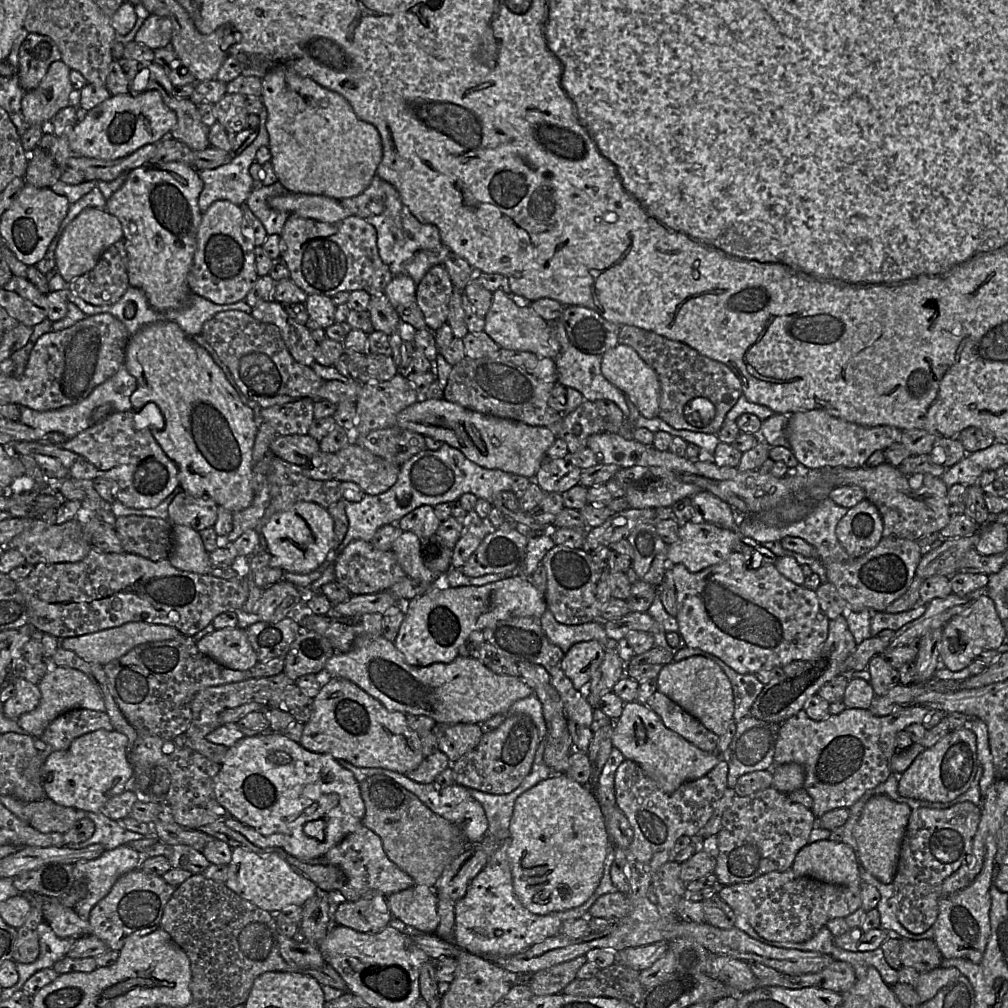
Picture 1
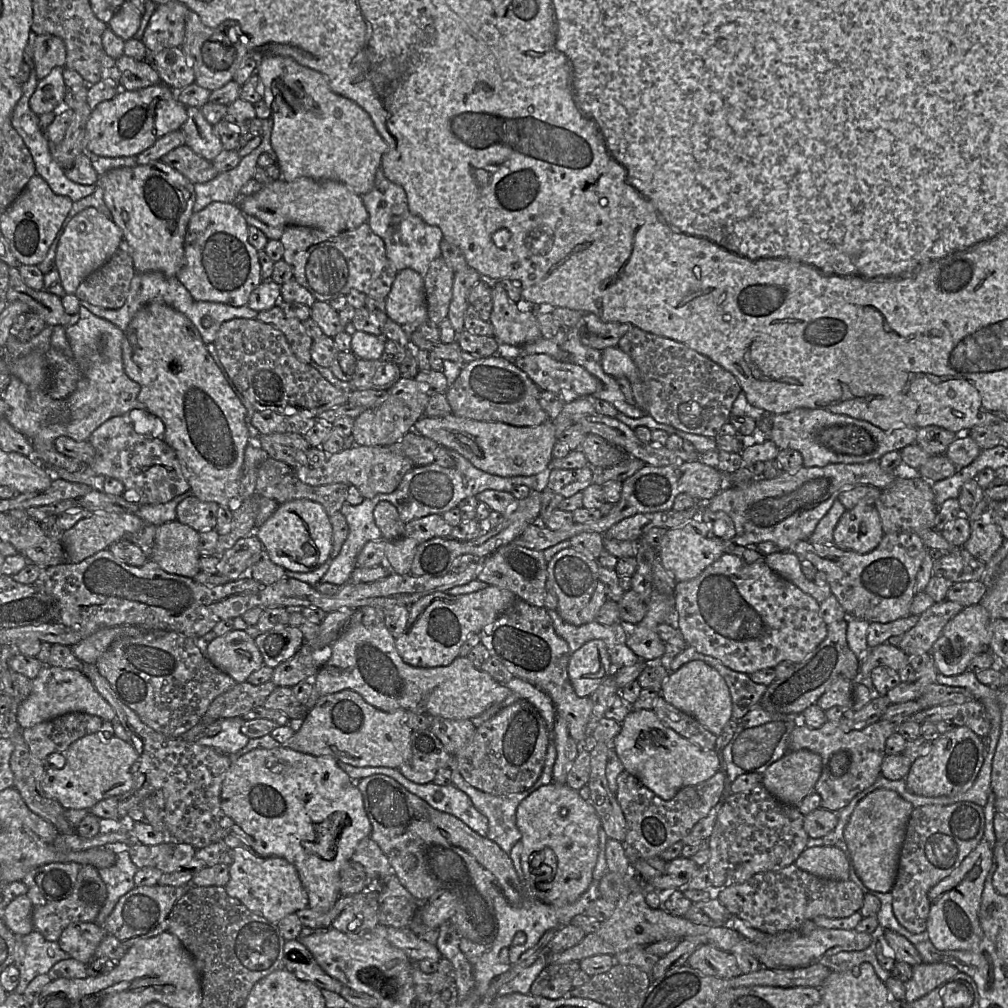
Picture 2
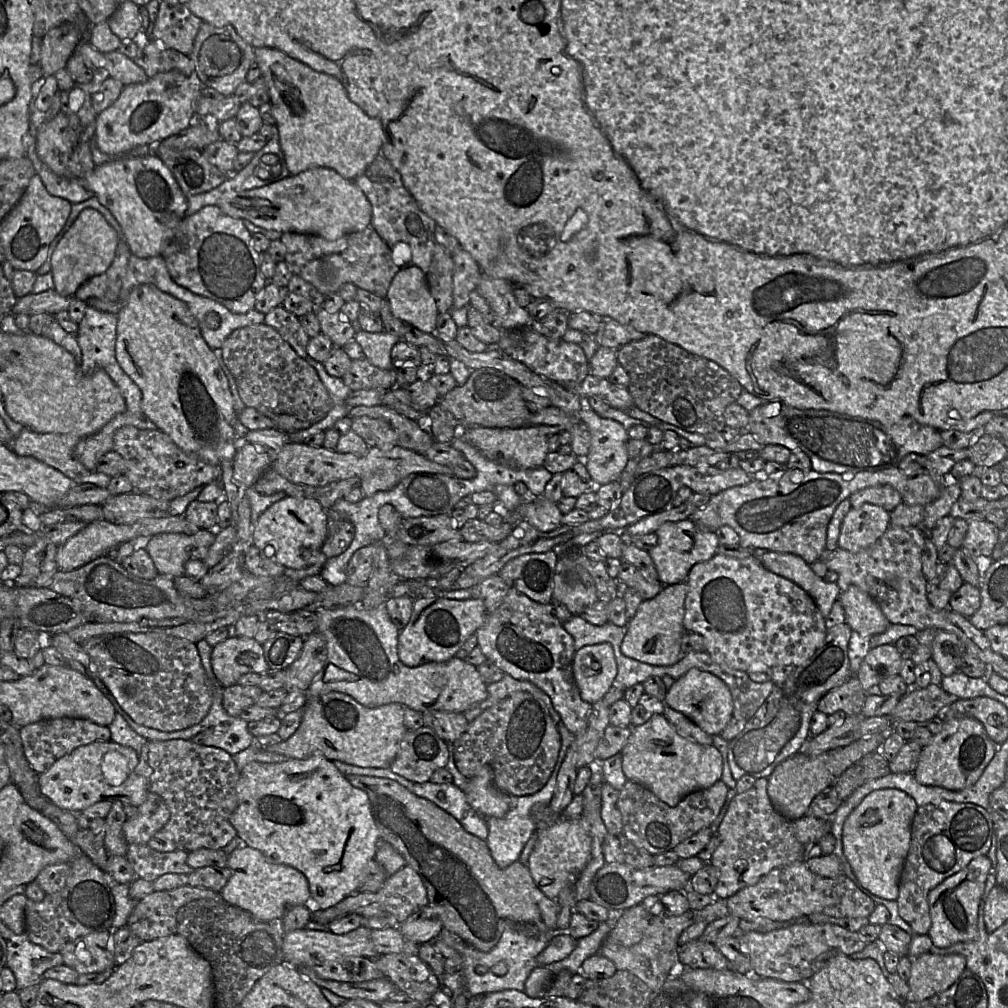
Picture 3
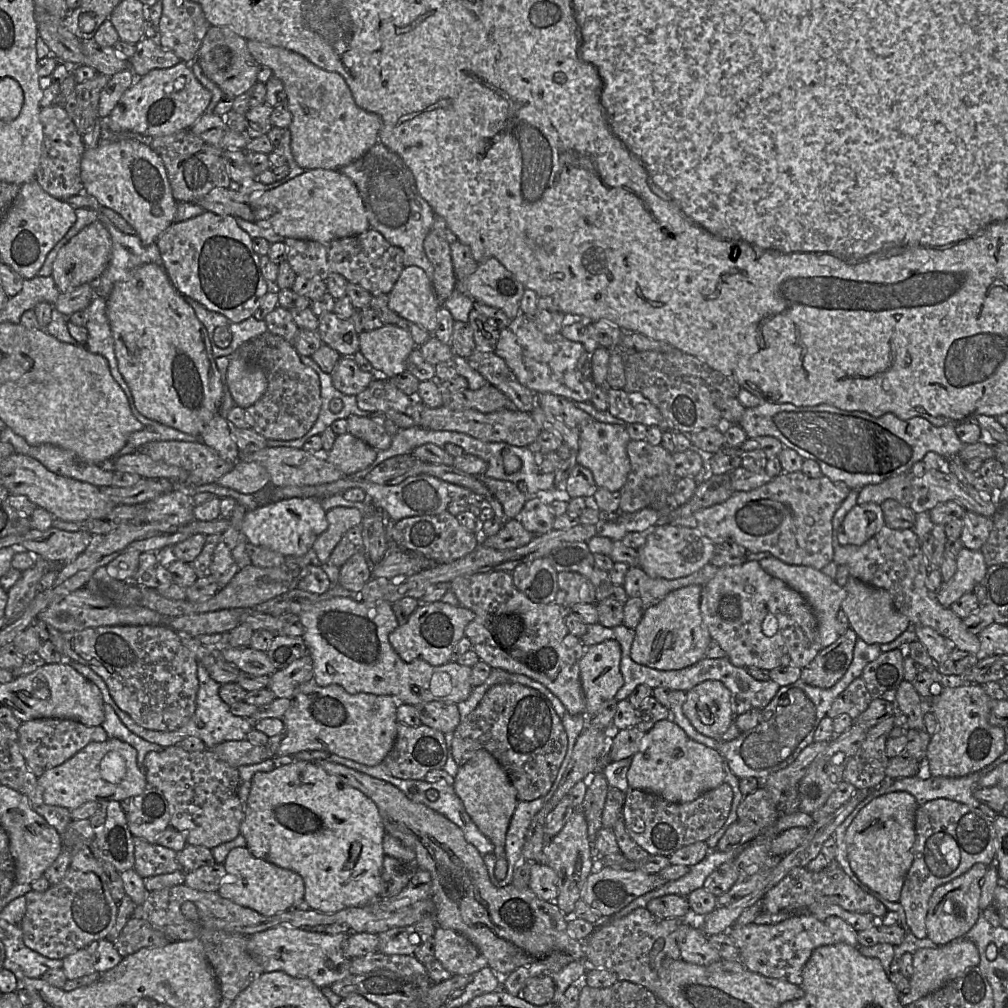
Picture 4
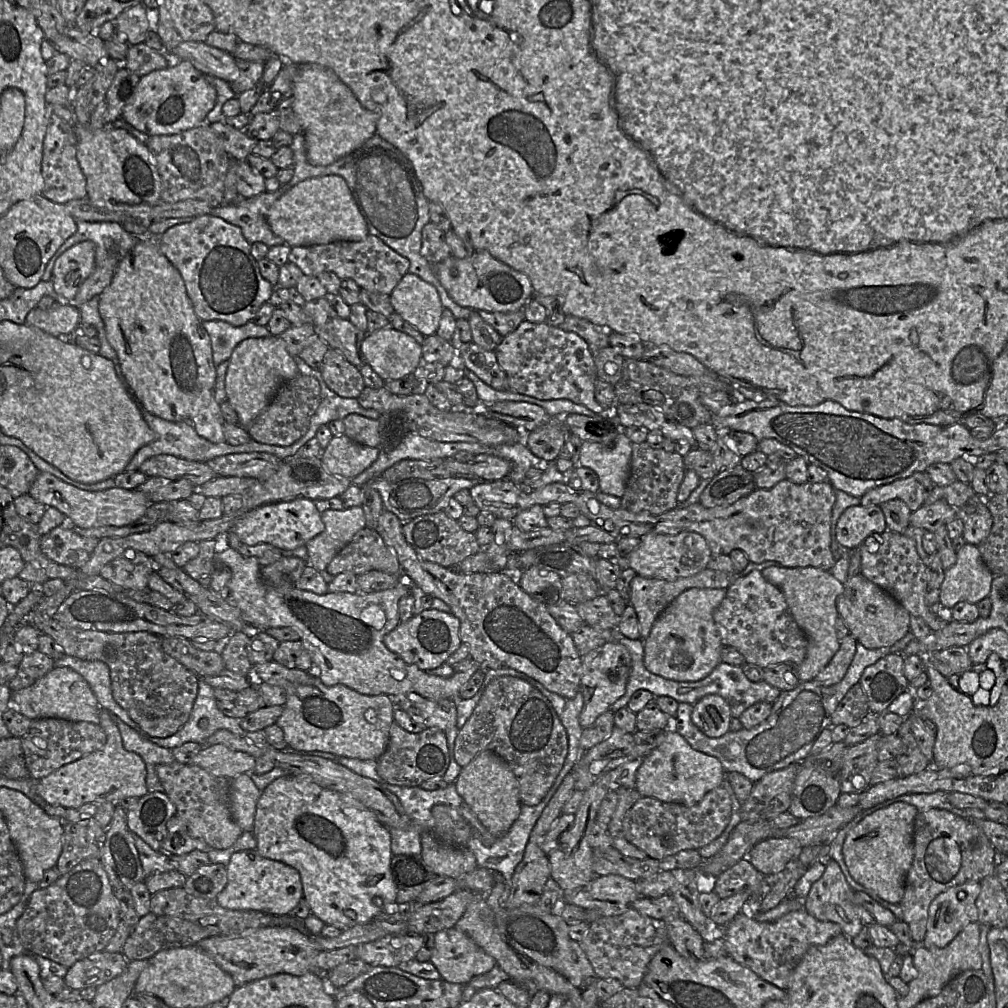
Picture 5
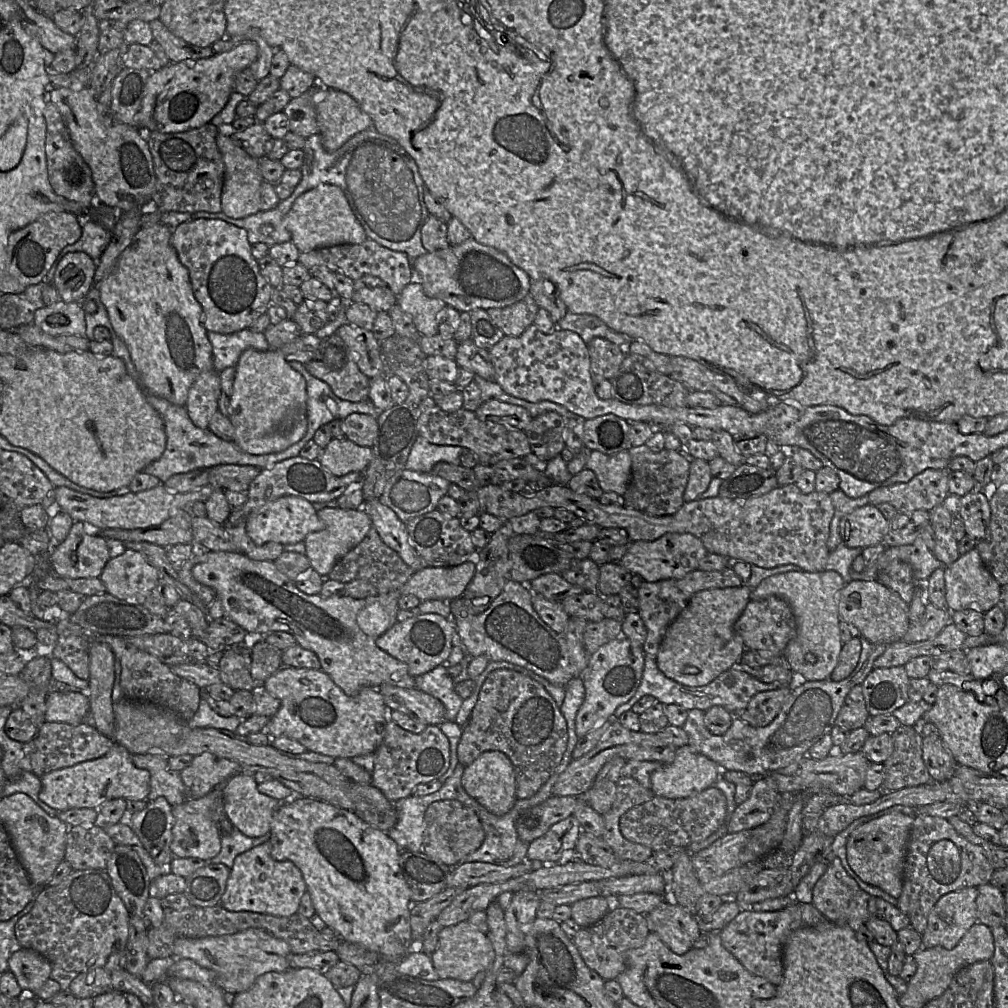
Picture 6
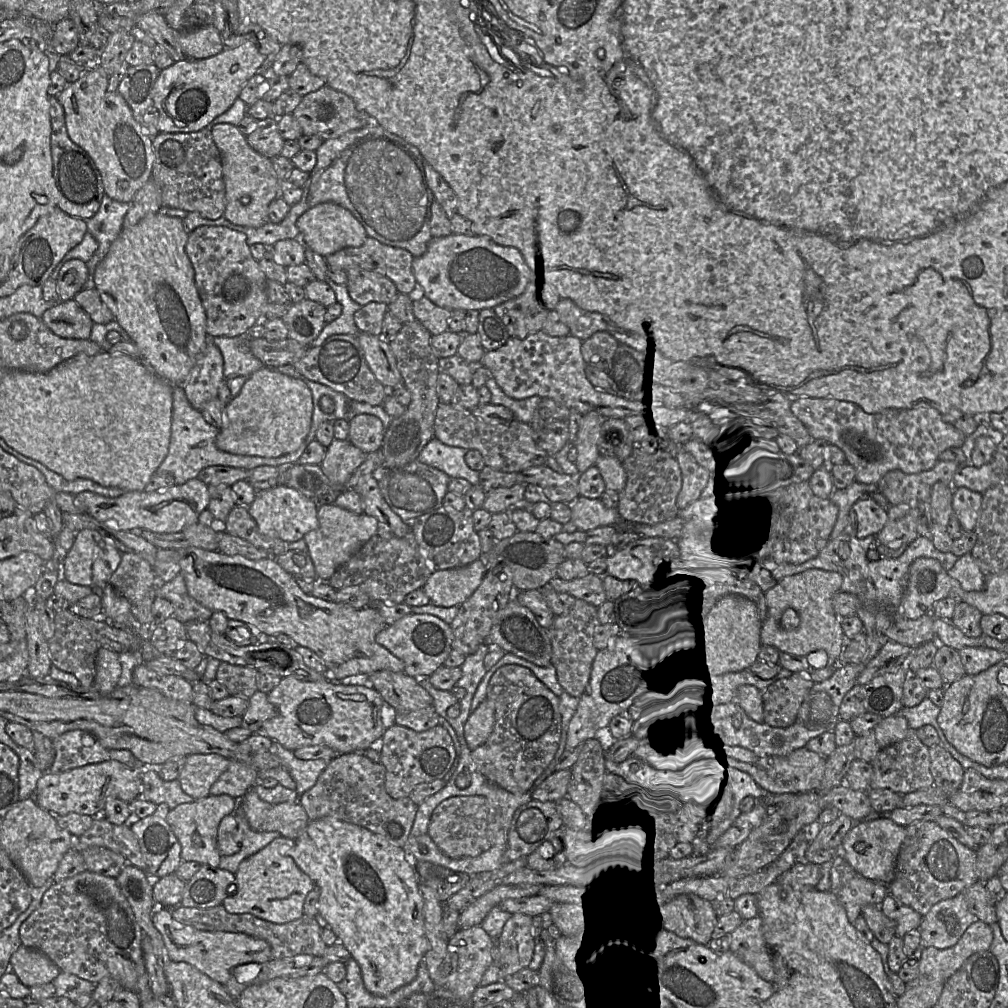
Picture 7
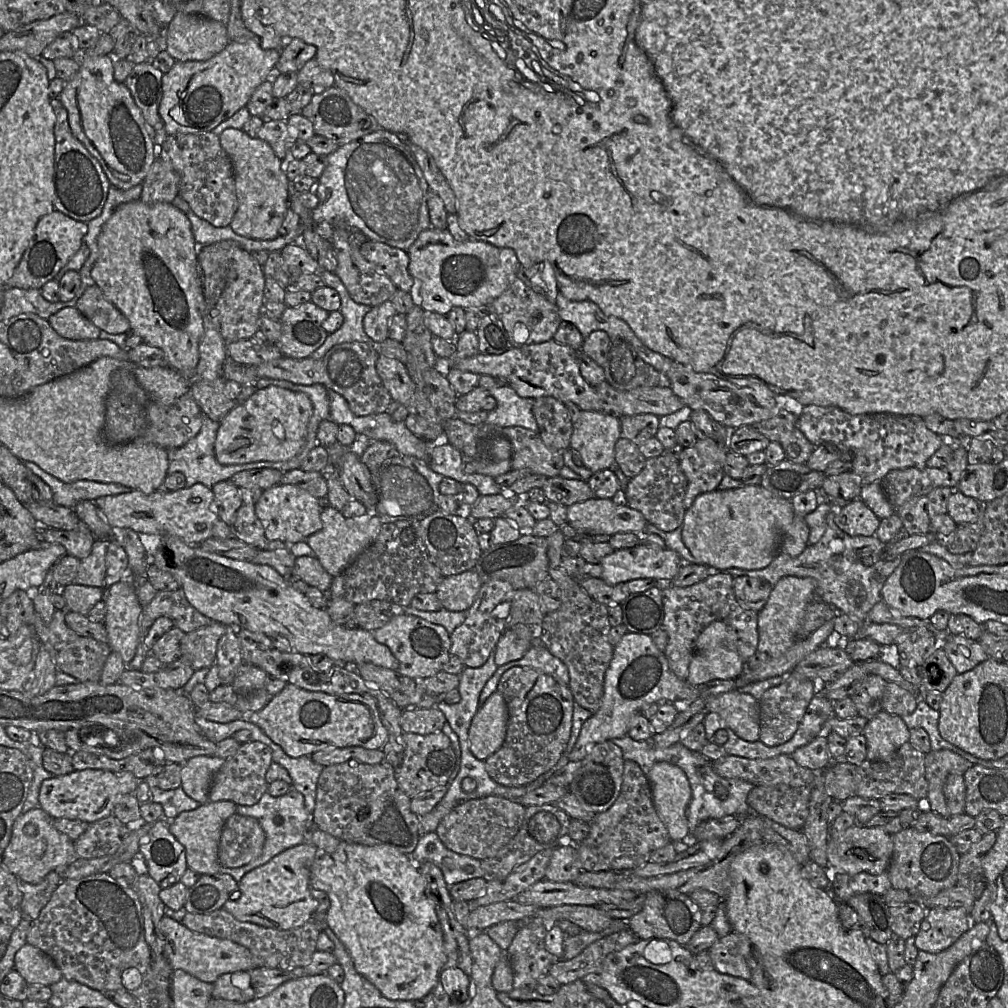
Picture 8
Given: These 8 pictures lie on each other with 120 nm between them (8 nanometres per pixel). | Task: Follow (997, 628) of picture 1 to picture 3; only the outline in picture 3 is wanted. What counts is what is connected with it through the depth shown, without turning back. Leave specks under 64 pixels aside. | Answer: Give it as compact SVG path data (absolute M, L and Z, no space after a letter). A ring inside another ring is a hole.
M937 630L932 642L931 659L943 676L950 676L957 671L958 658L965 650L965 645L954 633Z

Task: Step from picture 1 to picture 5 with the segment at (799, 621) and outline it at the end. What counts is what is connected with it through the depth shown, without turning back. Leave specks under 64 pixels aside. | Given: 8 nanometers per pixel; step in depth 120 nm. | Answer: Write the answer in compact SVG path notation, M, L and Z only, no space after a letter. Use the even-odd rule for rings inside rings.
M762 571L736 575L713 618L723 646L738 650L747 664L763 669L780 663L798 666L806 657L806 635L793 618L782 591L768 582Z

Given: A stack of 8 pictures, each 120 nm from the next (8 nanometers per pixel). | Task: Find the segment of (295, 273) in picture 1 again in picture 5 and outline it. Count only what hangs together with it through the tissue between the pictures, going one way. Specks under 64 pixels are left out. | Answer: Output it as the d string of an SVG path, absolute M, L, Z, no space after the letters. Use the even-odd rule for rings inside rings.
M368 235L366 239L358 242L338 241L324 245L292 247L288 261L298 266L304 275L317 277L322 272L333 272L341 280L352 279L361 289L370 292L390 295L402 277L409 272L410 262L407 258L396 253L376 236Z

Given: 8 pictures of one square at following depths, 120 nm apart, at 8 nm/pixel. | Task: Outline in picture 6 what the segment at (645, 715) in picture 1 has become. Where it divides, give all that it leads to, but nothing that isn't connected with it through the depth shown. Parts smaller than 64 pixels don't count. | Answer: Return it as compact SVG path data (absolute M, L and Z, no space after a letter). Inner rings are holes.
M691 746L676 748L675 759L651 775L651 791L669 799L686 798L712 787L722 776L721 768Z

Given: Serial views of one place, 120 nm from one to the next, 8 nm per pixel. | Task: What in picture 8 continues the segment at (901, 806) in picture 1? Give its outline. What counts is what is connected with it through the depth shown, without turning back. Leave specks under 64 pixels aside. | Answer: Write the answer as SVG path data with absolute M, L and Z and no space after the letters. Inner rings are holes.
M854 825L841 834L829 837L827 845L828 866L831 872L845 872L850 875L869 873L879 875L888 871L894 850L893 835L880 827Z

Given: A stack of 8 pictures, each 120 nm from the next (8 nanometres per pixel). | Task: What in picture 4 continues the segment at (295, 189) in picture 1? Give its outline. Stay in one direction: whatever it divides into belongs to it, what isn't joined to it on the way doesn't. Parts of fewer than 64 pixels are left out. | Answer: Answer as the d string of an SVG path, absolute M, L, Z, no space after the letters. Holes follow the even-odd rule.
M248 40L247 47L255 61L260 66L269 67L273 75L283 83L286 102L292 116L288 128L291 137L291 152L299 167L305 171L312 169L339 170L361 158L379 141L379 132L382 128L381 118L356 105L350 88L338 73L323 70L300 54L280 46Z

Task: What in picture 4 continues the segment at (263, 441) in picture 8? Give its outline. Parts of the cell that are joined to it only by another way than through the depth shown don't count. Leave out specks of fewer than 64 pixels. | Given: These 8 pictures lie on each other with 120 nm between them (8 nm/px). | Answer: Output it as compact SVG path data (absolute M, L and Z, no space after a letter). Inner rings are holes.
M237 350L229 357L227 386L236 406L247 409L257 402L267 389L267 376L258 365L242 359Z

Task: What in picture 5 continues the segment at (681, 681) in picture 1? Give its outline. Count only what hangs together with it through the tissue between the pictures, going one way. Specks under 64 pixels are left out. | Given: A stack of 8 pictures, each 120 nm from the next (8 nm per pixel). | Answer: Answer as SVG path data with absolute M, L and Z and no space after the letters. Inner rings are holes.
M709 694L693 705L692 722L708 737L721 737L730 731L732 718L729 703L721 696Z

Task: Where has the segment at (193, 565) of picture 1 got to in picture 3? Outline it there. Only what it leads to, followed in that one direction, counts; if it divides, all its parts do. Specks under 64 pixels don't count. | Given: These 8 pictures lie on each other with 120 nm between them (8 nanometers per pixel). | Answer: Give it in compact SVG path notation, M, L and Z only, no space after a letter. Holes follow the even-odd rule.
M161 533L141 542L159 574L175 578L184 575L184 565L190 559L190 535Z

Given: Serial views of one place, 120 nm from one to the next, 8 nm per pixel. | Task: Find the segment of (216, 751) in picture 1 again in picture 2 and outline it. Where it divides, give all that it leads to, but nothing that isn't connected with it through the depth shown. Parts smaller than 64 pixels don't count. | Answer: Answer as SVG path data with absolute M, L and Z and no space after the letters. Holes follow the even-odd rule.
M271 680L260 685L248 682L237 683L234 688L211 702L201 721L203 724L211 725L217 720L242 717L250 710L263 706L275 688Z

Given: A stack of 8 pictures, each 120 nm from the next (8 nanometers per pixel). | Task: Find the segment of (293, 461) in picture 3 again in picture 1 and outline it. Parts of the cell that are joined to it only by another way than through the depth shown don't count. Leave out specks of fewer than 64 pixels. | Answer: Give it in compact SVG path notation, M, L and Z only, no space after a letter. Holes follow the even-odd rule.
M348 444L335 453L320 452L311 462L303 467L303 474L313 480L338 480L354 482L365 494L378 495L389 490L397 481L400 466L372 454L367 449L356 444Z

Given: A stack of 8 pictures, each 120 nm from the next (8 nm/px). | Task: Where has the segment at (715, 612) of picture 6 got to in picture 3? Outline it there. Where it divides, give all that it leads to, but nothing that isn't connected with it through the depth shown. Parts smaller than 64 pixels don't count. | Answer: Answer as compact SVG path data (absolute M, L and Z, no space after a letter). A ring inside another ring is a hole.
M687 581L668 584L654 598L643 600L636 615L627 624L621 645L625 656L656 666L671 666L683 657L681 638L686 631L683 619L687 589Z

